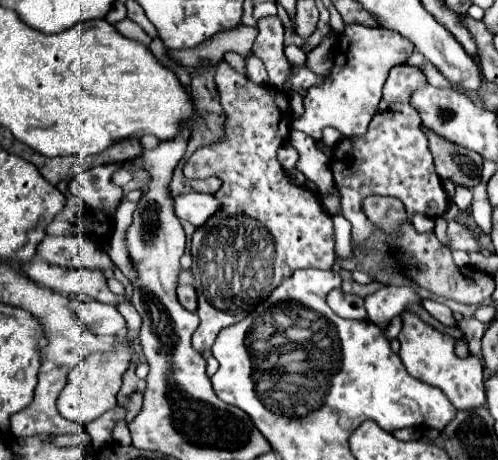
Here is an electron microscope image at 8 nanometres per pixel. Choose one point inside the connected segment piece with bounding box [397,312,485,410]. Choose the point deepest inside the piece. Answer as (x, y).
(427, 353)

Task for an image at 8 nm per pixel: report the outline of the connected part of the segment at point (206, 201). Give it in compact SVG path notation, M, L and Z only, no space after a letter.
M187 194L175 198L175 212L181 220L191 222L195 228L201 228L215 212L221 210L219 198L213 194Z

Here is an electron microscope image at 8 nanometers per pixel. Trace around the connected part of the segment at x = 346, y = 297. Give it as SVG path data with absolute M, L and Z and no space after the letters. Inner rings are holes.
M335 288L327 294L327 304L341 318L367 320L365 300L359 298L359 296L353 296L353 294L345 294L341 288Z

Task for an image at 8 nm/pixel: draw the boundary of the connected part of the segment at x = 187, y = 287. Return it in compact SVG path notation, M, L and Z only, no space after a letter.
M179 284L177 298L179 298L183 308L187 308L189 312L197 312L197 294L195 294L195 288L191 284Z

